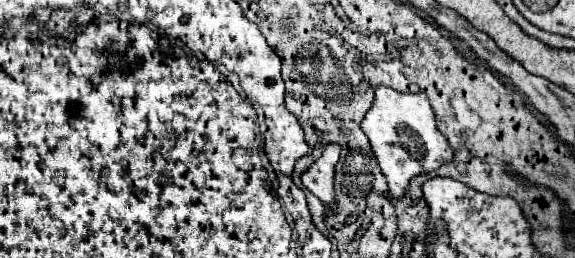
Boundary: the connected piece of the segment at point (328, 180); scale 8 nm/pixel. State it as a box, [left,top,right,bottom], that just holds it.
[302,144,340,204]

